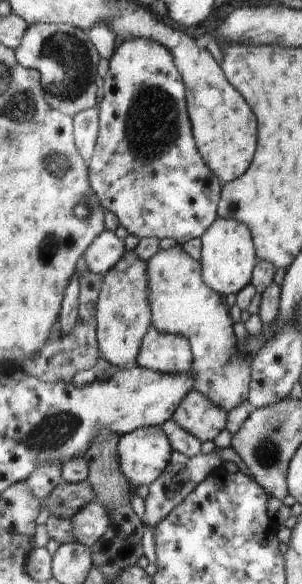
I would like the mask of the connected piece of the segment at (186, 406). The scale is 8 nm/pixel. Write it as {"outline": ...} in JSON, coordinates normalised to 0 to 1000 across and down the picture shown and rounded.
{"outline":[[[636,670],[593,692],[566,717],[666,759],[709,753],[748,729],[748,702],[662,670]]]}

